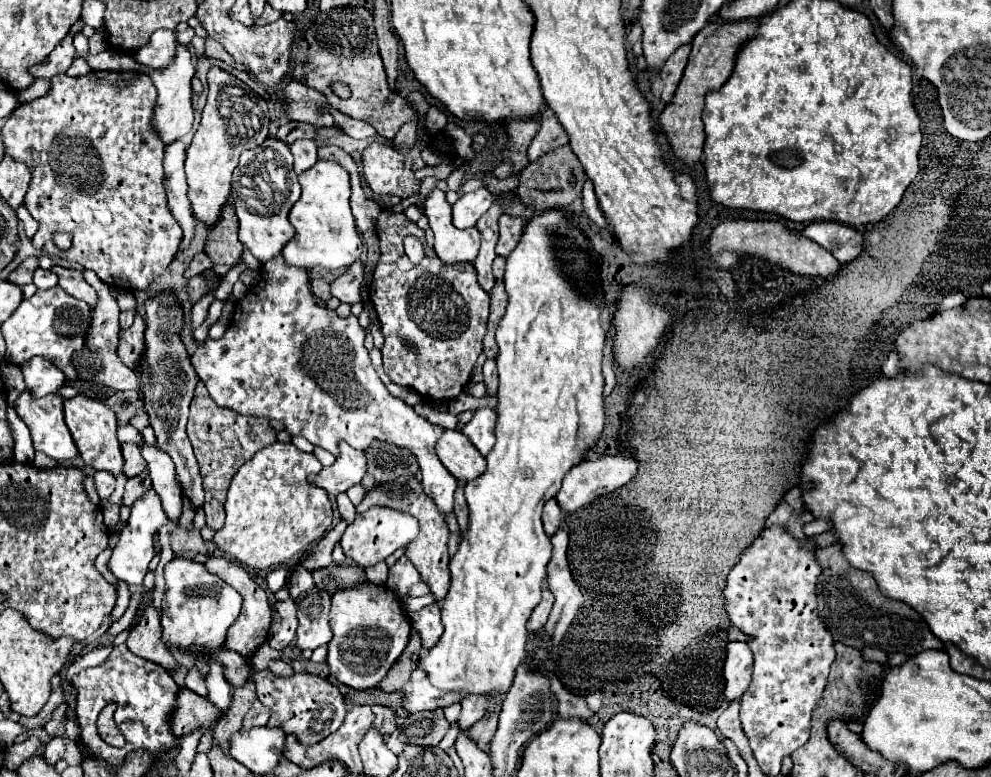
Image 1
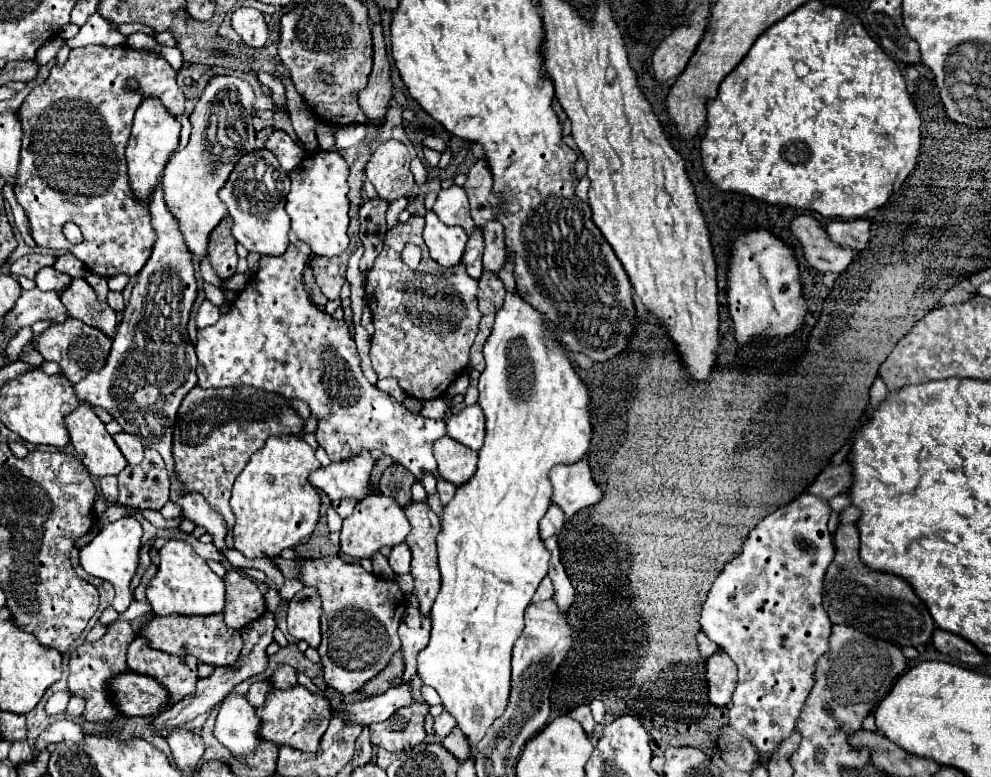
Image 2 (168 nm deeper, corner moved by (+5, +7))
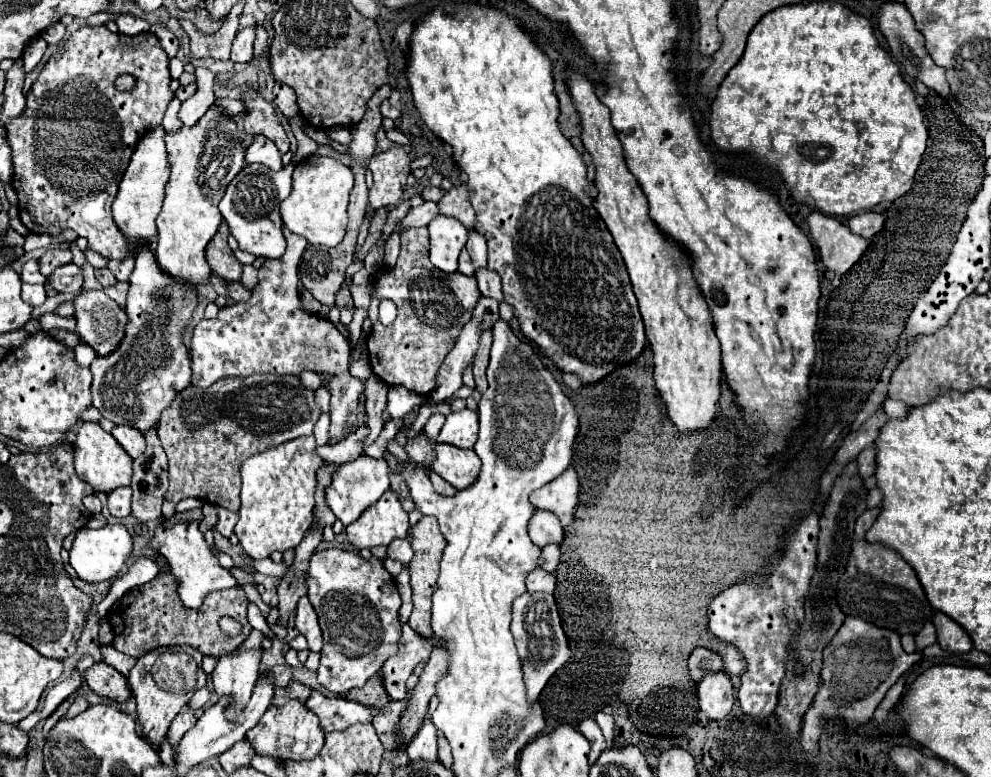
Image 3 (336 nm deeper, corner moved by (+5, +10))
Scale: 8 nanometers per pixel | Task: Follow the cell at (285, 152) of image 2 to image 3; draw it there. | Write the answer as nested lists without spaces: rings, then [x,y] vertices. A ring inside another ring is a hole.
[[[255,137],[253,145],[245,151],[245,163],[261,163],[273,171],[279,171],[283,167],[281,153],[277,153],[273,141],[267,141],[267,137]]]

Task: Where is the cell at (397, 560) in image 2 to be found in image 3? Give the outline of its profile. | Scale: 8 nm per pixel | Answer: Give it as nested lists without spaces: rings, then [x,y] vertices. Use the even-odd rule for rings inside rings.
[[[397,539],[389,545],[389,559],[397,559],[401,563],[409,563],[413,557],[413,549],[411,549],[411,541],[409,539]]]

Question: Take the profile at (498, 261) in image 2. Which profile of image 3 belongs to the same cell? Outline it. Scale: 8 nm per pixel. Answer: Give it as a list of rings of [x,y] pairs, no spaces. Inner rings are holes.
[[[481,269],[481,273],[475,273],[477,283],[479,283],[479,291],[483,297],[491,297],[497,303],[503,301],[503,291],[501,291],[501,279],[497,277],[497,273],[489,271],[489,269]]]

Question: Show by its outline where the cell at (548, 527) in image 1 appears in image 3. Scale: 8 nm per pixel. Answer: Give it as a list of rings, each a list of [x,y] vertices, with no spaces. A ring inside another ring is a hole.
[[[537,511],[529,521],[529,537],[539,549],[545,545],[561,545],[563,527],[557,517],[553,517],[553,513]]]

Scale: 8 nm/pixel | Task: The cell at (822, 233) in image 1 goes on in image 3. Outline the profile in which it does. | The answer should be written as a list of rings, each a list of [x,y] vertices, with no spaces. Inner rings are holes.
[[[867,211],[867,213],[859,213],[855,217],[849,219],[849,229],[861,237],[873,237],[877,235],[885,225],[885,215],[881,213],[873,213],[873,211]]]

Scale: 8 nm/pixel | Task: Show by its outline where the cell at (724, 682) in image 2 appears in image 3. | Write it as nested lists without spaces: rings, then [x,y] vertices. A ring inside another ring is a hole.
[[[711,673],[709,677],[703,677],[701,683],[697,685],[697,697],[699,697],[699,707],[701,711],[711,719],[719,721],[723,719],[733,703],[733,685],[727,673]]]

